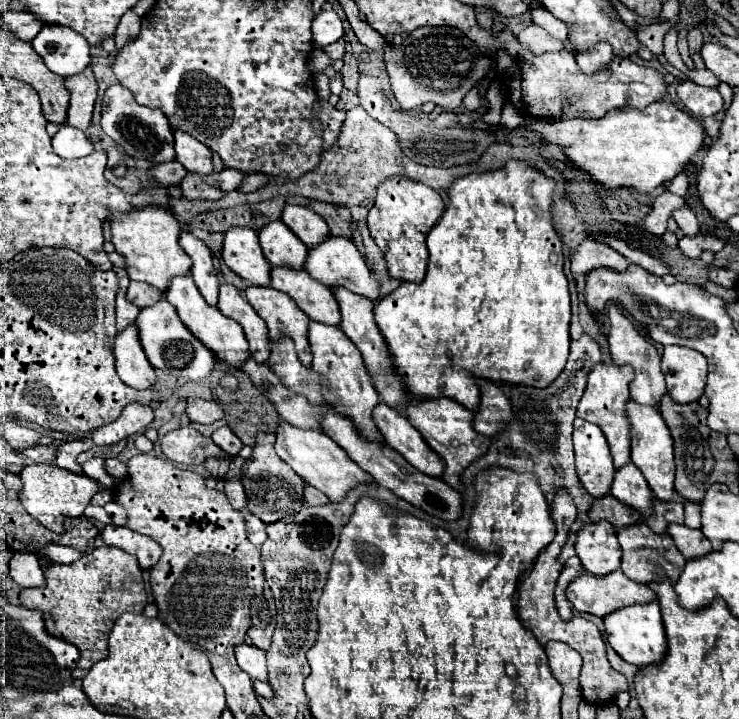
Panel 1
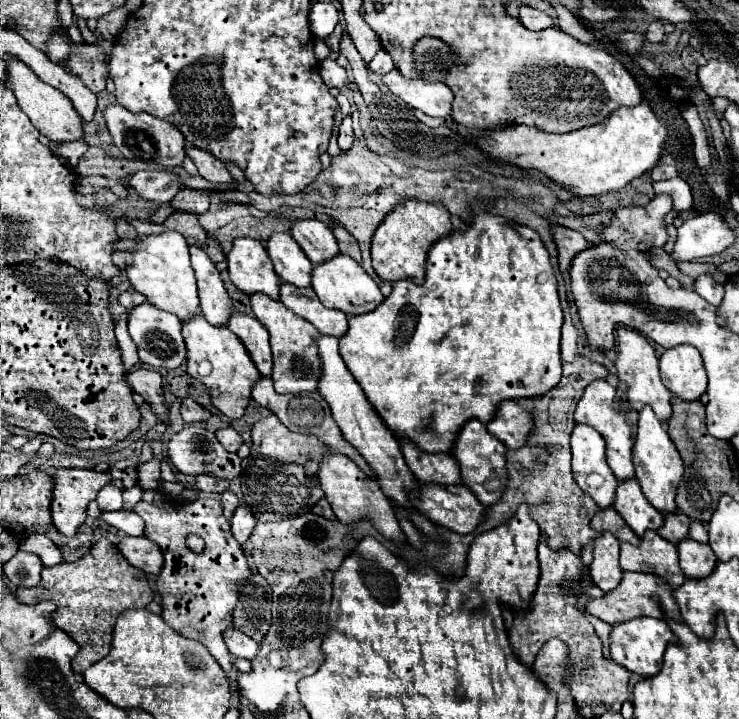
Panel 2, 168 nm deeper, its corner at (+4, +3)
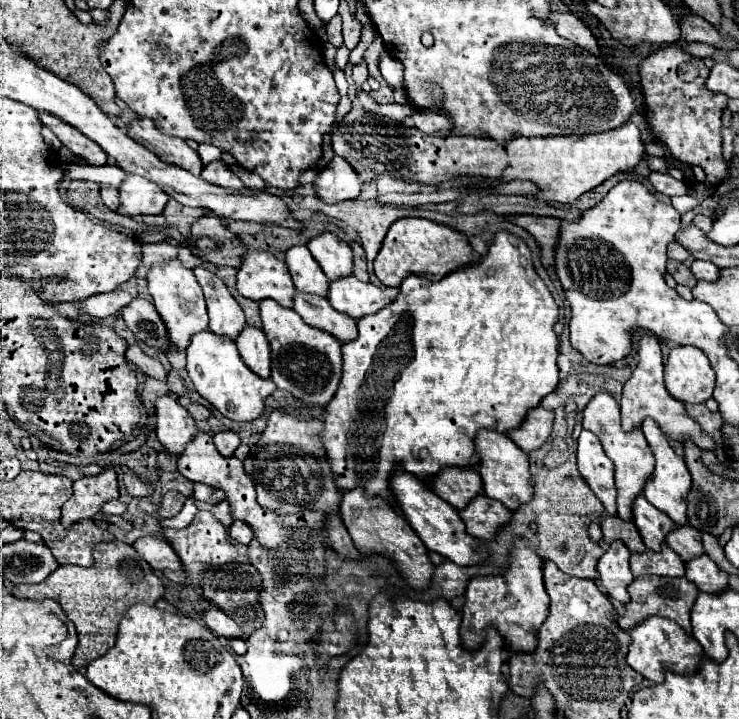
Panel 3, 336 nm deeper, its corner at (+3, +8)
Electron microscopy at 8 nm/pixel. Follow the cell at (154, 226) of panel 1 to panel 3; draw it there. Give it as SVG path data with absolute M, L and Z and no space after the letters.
M175 257L169 263L153 265L147 271L147 285L149 285L149 293L153 297L153 305L169 329L169 339L171 339L173 347L187 349L191 335L207 329L207 321L209 321L201 285L197 283L193 271L183 267L183 263Z

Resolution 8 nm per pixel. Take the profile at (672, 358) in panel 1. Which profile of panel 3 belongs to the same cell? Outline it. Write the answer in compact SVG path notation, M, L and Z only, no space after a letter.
M693 345L673 347L665 363L665 387L683 403L705 403L715 387L707 355Z

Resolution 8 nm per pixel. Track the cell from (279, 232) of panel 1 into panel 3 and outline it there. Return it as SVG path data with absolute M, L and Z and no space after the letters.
M305 245L289 247L285 251L285 265L293 277L297 291L317 293L317 295L325 297L329 279Z

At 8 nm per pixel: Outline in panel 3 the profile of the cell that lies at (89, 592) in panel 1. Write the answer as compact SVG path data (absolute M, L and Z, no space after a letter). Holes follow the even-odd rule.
M103 541L93 549L95 563L87 567L87 597L81 595L79 585L79 567L77 565L59 565L55 571L57 575L49 575L49 581L43 581L39 585L15 585L13 595L19 599L55 599L61 609L65 611L67 619L75 623L79 645L73 655L73 665L77 669L87 667L93 659L105 655L115 645L115 635L119 621L123 617L123 611L129 609L135 603L155 603L163 597L163 583L155 575L155 571L139 557L139 553L119 541ZM45 583L49 583L51 589L45 589Z

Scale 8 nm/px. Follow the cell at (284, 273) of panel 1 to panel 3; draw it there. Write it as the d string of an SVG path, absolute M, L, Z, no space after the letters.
M297 291L293 297L293 309L303 317L305 323L335 335L341 343L357 337L357 321L345 313L335 311L321 295Z

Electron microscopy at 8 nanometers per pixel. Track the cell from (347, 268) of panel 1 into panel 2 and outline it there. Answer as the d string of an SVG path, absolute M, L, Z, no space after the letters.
M338 254L332 260L326 260L318 266L314 266L312 288L324 306L342 310L348 316L366 314L366 312L374 310L384 300L378 284L364 272L364 268L356 260L352 260L350 256L344 256L344 254Z

